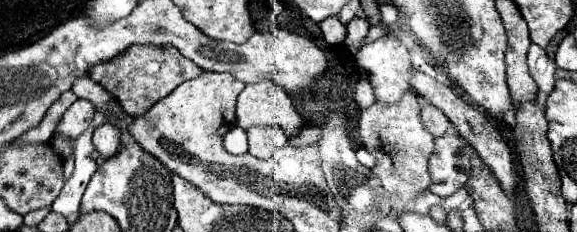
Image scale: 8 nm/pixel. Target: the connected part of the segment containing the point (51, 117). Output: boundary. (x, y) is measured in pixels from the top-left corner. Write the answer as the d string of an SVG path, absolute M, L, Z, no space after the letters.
M69 90L63 92L59 96L59 100L49 108L49 112L45 114L45 118L41 120L41 124L29 132L25 132L25 136L19 136L19 144L47 144L51 140L51 136L55 134L55 128L63 116L63 112L77 100L77 96Z

